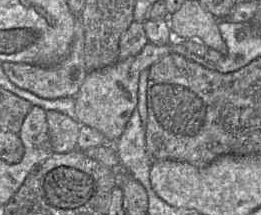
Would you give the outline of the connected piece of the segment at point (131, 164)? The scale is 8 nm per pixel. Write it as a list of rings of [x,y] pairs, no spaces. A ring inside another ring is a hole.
[[[137,108],[134,110],[132,113],[126,128],[120,138],[115,141],[114,143],[108,143],[108,144],[113,144],[115,147],[115,150],[117,152],[117,155],[120,160],[120,168],[128,173],[131,176],[131,172],[133,172],[137,178],[137,181],[140,182],[143,187],[145,188],[146,192],[149,192],[150,188],[152,188],[151,182],[150,182],[150,170],[151,170],[151,165],[153,161],[150,159],[147,149],[146,149],[146,139],[145,139],[145,132],[146,132],[146,126],[141,121],[140,114],[137,110]]]

